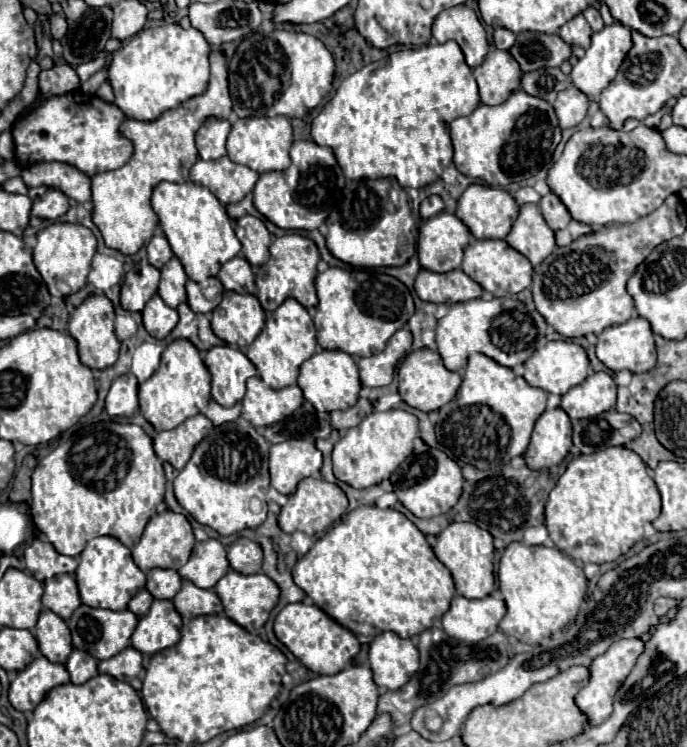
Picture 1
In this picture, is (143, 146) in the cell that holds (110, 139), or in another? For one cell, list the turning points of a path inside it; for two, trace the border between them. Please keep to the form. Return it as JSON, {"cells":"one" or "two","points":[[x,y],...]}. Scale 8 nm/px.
{"cells":"two","points":[[91,178],[98,173],[119,169],[132,158],[134,146],[129,139],[122,137],[119,132],[120,125],[125,118]]}

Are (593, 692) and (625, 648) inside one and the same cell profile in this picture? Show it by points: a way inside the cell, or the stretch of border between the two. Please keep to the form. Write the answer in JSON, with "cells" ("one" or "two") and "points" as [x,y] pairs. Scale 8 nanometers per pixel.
{"cells":"one","points":[[597,676]]}

